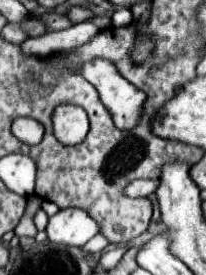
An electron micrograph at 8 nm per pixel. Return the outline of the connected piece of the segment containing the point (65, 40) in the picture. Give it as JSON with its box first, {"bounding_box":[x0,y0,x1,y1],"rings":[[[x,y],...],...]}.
{"bounding_box":[19,21,99,57],"rings":[[[83,21],[83,23],[77,23],[65,31],[51,31],[51,33],[45,33],[43,37],[27,39],[19,47],[27,55],[45,57],[45,55],[51,55],[57,51],[69,51],[75,47],[81,47],[89,39],[93,39],[93,35],[97,35],[97,33],[99,33],[99,29],[93,23]]]}

